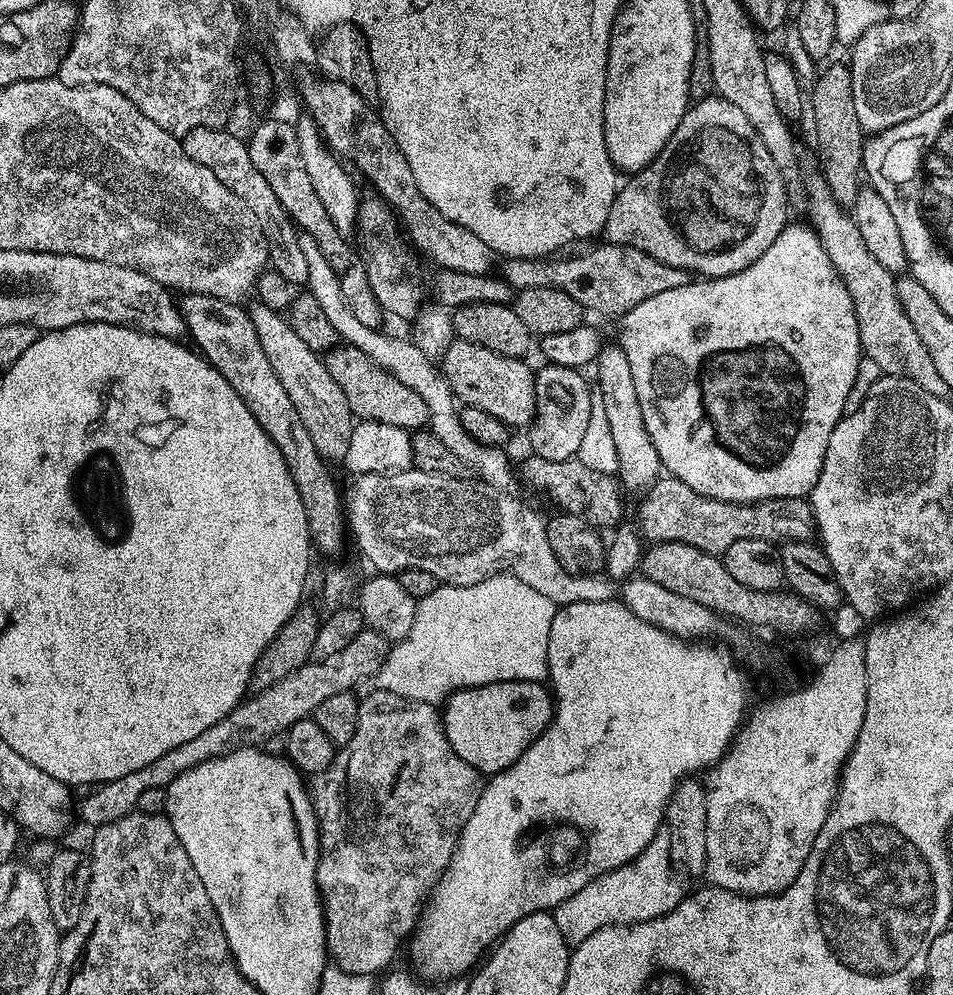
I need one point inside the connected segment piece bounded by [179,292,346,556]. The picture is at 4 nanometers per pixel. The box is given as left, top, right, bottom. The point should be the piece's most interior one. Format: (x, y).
(224, 334)

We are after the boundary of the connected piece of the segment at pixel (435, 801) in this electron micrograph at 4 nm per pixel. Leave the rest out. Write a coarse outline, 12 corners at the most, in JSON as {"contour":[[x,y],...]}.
{"contour":[[372,690],[311,780],[327,955],[383,973],[486,783]]}

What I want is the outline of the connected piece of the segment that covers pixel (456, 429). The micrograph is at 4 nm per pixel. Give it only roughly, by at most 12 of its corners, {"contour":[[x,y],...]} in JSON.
{"contour":[[300,234],[307,291],[341,341],[426,402],[427,427],[469,473],[511,489],[503,447],[464,429],[433,357],[362,326],[318,242]]}

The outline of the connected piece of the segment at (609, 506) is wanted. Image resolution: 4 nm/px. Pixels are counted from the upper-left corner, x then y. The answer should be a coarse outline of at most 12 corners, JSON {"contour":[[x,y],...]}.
{"contour":[[535,454],[521,476],[561,513],[621,523],[622,485],[575,458]]}

